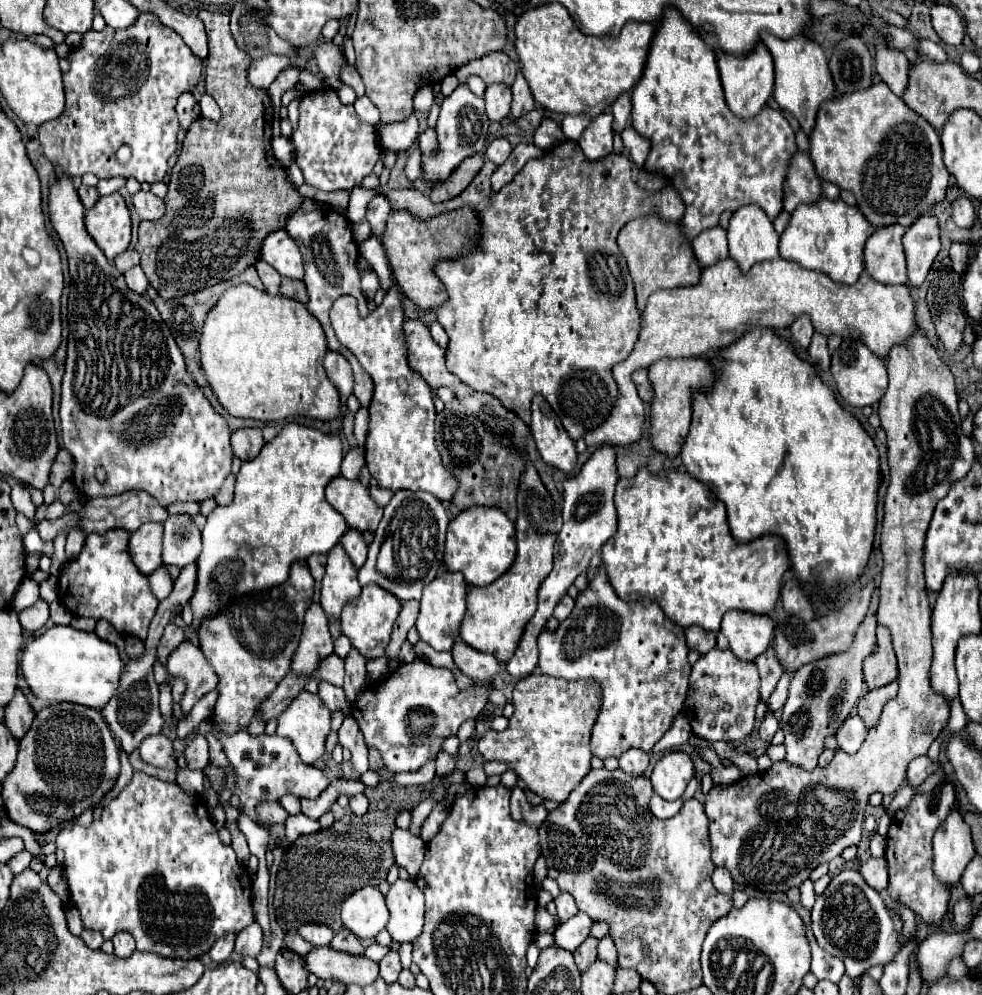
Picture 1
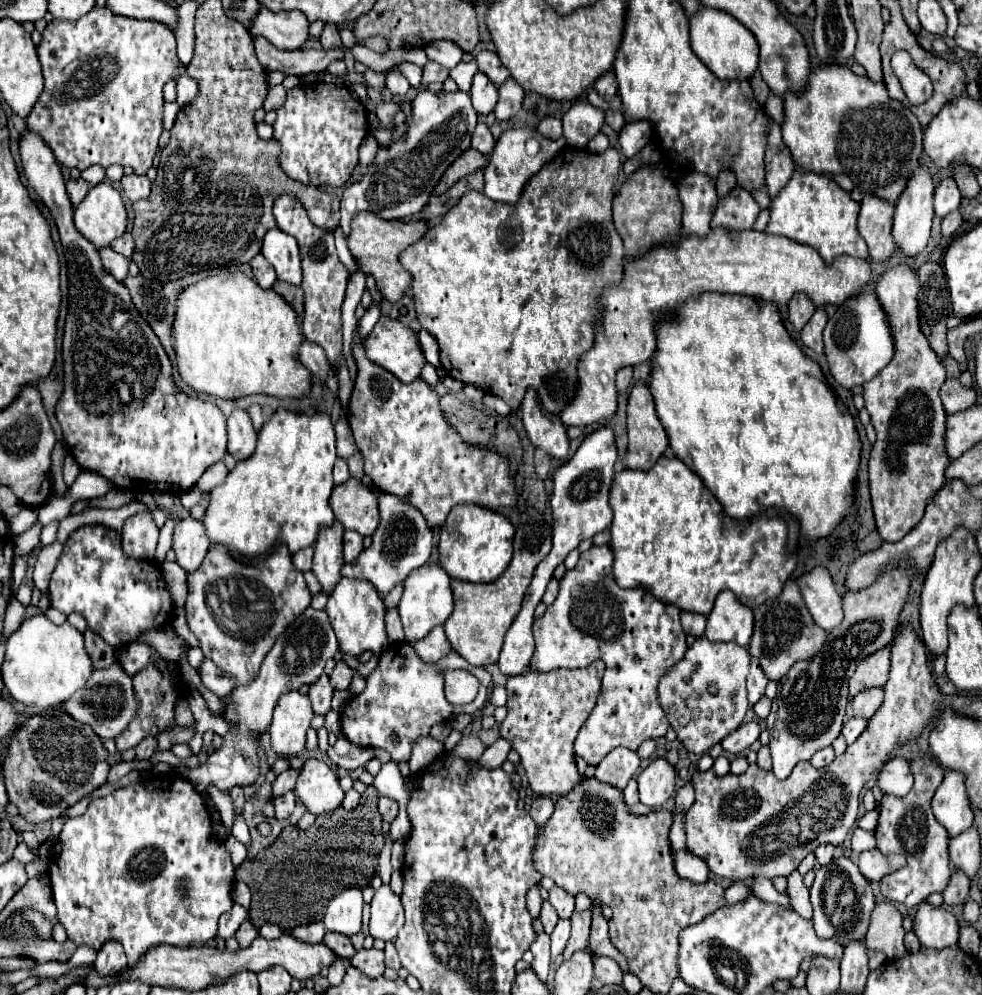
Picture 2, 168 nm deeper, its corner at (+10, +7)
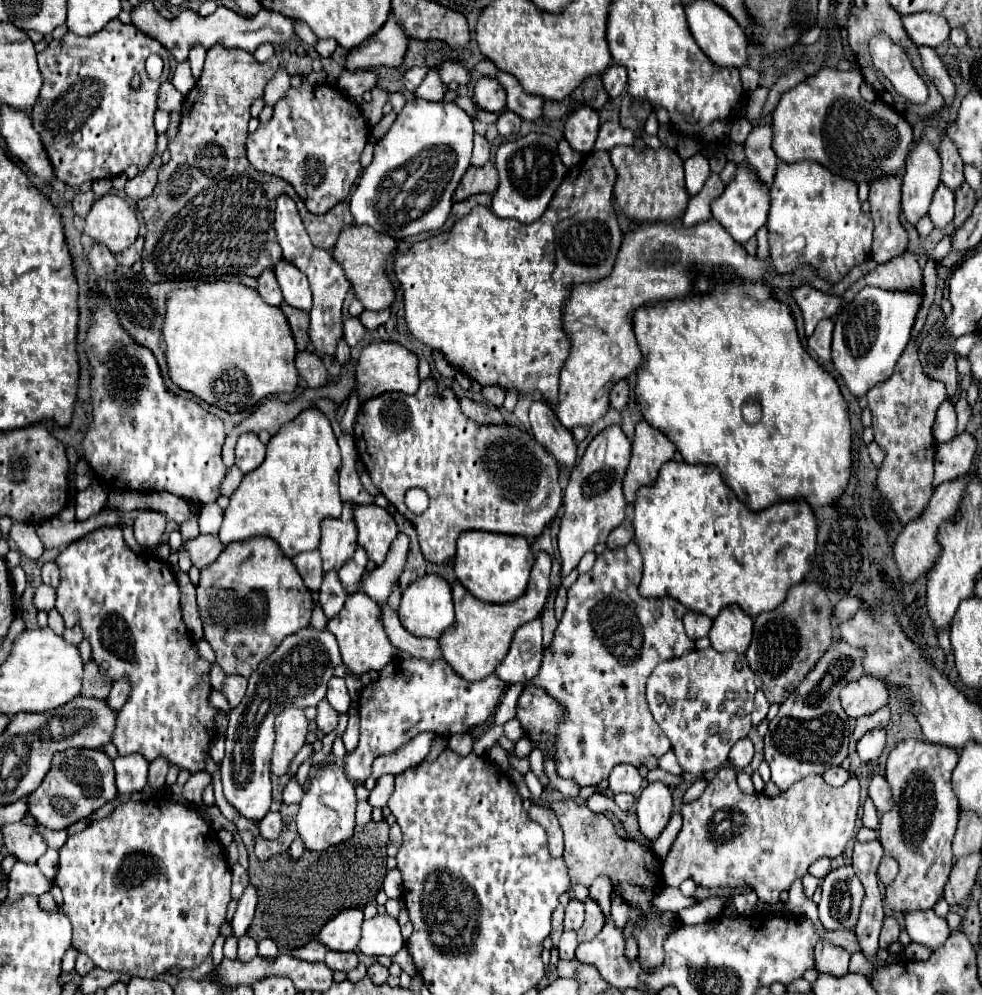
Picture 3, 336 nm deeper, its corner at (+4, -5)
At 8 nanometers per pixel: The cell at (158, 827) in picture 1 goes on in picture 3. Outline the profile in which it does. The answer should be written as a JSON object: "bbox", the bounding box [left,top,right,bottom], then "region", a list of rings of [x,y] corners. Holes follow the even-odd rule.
{"bbox":[59,798,231,978],"region":[[[149,798],[149,800],[143,800],[143,802],[131,802],[129,800],[127,804],[115,808],[113,814],[105,816],[103,820],[93,822],[83,832],[69,836],[69,840],[59,850],[59,854],[61,854],[59,888],[63,892],[61,910],[71,920],[73,946],[79,952],[85,952],[95,962],[97,968],[123,970],[123,972],[129,972],[129,974],[139,976],[139,978],[157,978],[157,976],[165,974],[165,970],[169,970],[171,966],[177,966],[177,968],[183,968],[183,970],[195,968],[209,956],[211,946],[213,946],[215,938],[219,936],[219,928],[225,922],[227,904],[231,902],[231,894],[229,894],[231,868],[227,864],[227,858],[223,854],[223,848],[221,848],[221,842],[217,840],[215,830],[211,830],[211,826],[193,808],[183,806],[183,804],[173,804],[171,800],[165,800],[165,798]]]}

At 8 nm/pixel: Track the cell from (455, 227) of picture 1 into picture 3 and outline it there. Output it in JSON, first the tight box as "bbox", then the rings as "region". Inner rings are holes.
{"bbox":[333,226,397,310],"region":[[[347,226],[333,246],[335,262],[345,270],[345,276],[355,290],[355,298],[361,300],[365,310],[385,310],[395,300],[395,290],[387,276],[387,256],[395,252],[395,244],[397,242],[391,236],[379,234],[377,230],[371,230],[371,226]]]}

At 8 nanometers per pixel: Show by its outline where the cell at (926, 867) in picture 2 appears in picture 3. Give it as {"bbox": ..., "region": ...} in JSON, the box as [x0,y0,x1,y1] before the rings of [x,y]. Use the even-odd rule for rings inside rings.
{"bbox":[879,740,959,912],"region":[[[903,740],[899,742],[885,764],[885,778],[891,786],[895,806],[885,812],[879,820],[879,842],[887,856],[899,862],[897,878],[887,886],[887,906],[899,912],[915,912],[915,910],[929,910],[933,904],[943,898],[943,888],[949,880],[953,868],[953,854],[951,854],[951,840],[957,830],[959,818],[959,802],[955,798],[951,786],[951,772],[957,766],[959,752],[947,746],[931,746],[923,740]]]}

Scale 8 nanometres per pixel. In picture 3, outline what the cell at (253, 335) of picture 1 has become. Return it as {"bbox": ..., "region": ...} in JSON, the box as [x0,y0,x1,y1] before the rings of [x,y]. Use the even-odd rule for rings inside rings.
{"bbox":[163,280,299,412],"region":[[[217,280],[173,290],[167,296],[163,340],[167,346],[165,356],[173,384],[225,412],[245,412],[249,404],[257,404],[269,394],[285,392],[283,388],[295,388],[299,380],[295,368],[295,340],[291,338],[291,328],[287,326],[283,312],[265,304],[257,290],[239,282]]]}

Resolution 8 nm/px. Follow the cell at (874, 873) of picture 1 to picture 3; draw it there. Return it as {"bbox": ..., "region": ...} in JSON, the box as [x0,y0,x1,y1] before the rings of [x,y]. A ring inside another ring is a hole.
{"bbox":[879,856,899,884],"region":[[[885,856],[883,862],[881,862],[881,866],[879,866],[879,880],[883,884],[889,884],[891,880],[895,880],[897,872],[899,872],[899,864],[891,856]]]}

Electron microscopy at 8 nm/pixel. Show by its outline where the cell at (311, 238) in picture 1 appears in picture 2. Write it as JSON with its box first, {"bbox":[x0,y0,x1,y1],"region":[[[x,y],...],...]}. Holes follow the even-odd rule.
{"bbox":[273,196,349,370],"region":[[[281,196],[275,200],[273,208],[277,228],[291,234],[301,250],[301,266],[303,266],[303,282],[301,288],[305,292],[305,312],[303,312],[303,334],[307,340],[317,342],[327,352],[327,358],[335,370],[341,366],[343,356],[343,338],[341,338],[341,304],[345,298],[345,288],[349,282],[349,272],[337,258],[335,238],[331,230],[321,230],[313,226],[307,216],[307,210],[297,204],[291,196]]]}

